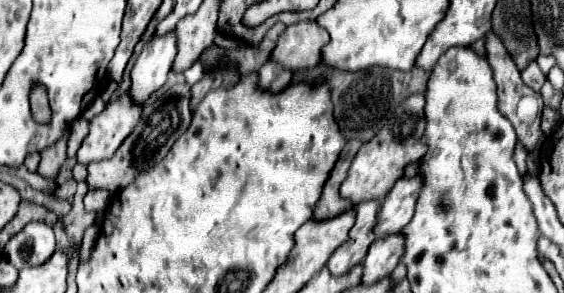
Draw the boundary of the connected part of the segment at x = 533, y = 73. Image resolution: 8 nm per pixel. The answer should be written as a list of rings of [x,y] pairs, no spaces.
[[[536,65],[536,67],[528,67],[524,73],[522,73],[522,79],[524,79],[524,83],[526,85],[530,85],[532,89],[540,89],[542,87],[542,81],[546,81],[546,75],[542,75],[540,73],[540,67]]]

